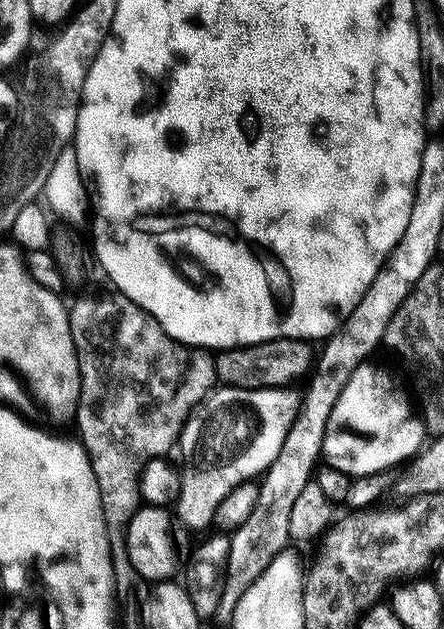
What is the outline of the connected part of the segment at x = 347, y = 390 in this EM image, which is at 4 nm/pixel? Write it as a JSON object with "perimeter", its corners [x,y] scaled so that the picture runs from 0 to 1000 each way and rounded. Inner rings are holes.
{"perimeter":[[[815,580],[791,593],[782,609],[773,612],[773,622],[764,625],[764,638],[755,638],[755,650],[745,650],[745,663],[732,684],[727,723],[739,741],[764,746],[782,757],[847,755],[854,749],[885,746],[892,736],[903,739],[928,731],[950,715],[948,696],[959,696],[959,692],[957,674],[946,665],[921,666],[921,653],[912,649],[912,628],[885,610],[883,599],[858,590],[838,590],[831,580]]]}

